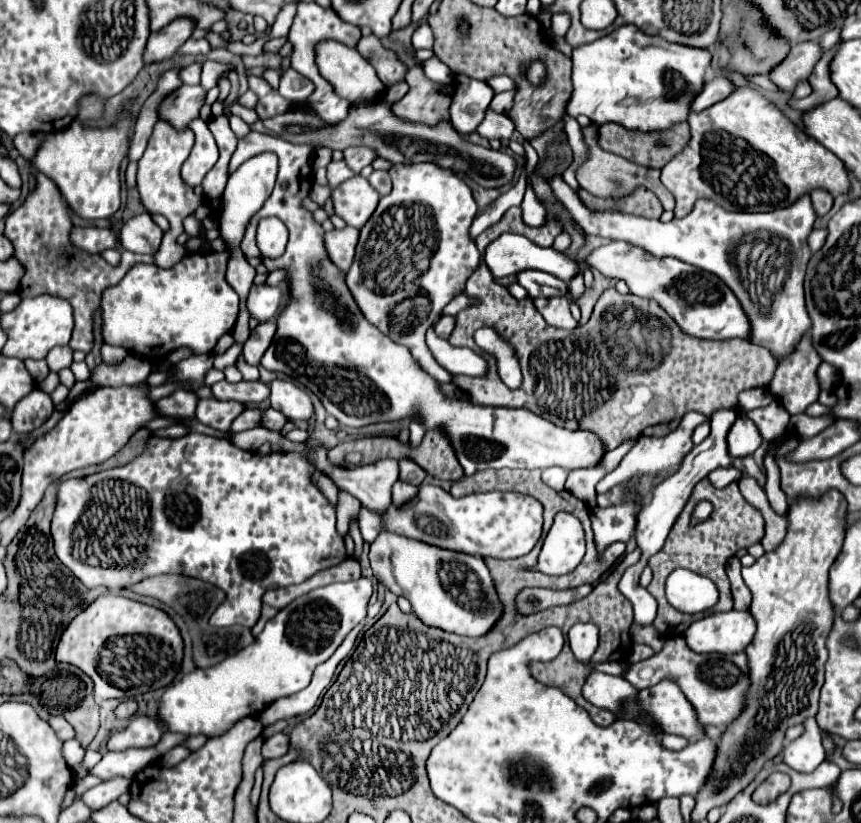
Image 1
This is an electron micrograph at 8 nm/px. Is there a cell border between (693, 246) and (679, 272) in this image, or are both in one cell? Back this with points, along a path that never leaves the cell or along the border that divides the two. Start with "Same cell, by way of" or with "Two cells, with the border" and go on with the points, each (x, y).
Two cells, with the border (646, 251), (655, 257), (675, 257), (675, 259), (689, 263), (689, 265), (694, 265), (699, 267), (699, 269), (711, 272), (721, 279)

